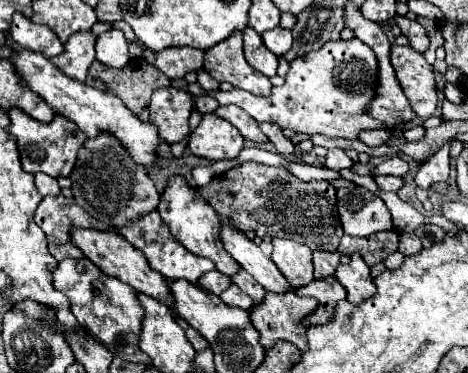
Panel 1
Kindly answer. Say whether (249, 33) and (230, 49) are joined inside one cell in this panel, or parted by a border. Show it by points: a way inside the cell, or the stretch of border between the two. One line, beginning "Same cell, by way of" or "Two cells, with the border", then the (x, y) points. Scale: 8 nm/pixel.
Two cells, with the border (243, 30), (243, 52), (246, 61), (249, 63), (249, 66), (253, 67), (253, 70), (259, 71), (262, 75), (265, 75), (269, 78)

